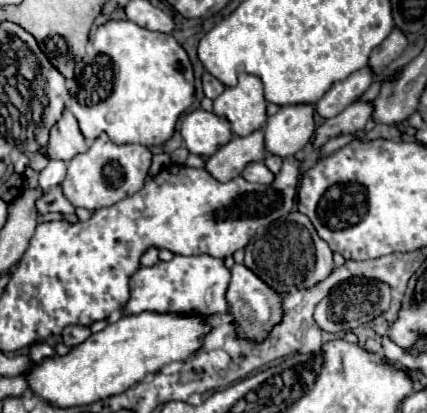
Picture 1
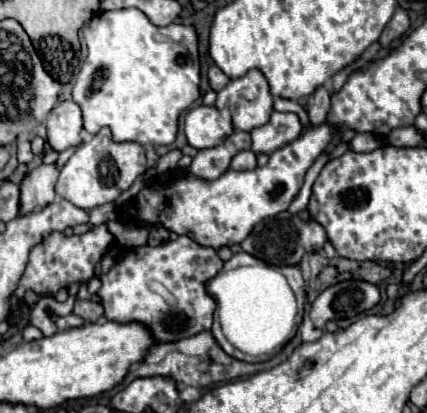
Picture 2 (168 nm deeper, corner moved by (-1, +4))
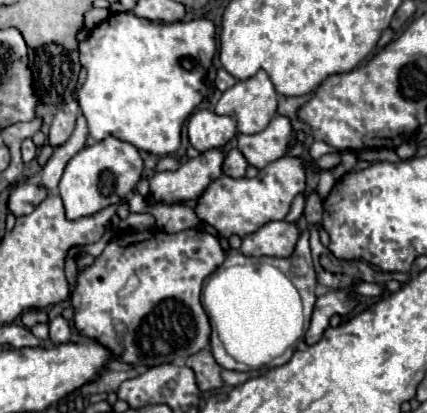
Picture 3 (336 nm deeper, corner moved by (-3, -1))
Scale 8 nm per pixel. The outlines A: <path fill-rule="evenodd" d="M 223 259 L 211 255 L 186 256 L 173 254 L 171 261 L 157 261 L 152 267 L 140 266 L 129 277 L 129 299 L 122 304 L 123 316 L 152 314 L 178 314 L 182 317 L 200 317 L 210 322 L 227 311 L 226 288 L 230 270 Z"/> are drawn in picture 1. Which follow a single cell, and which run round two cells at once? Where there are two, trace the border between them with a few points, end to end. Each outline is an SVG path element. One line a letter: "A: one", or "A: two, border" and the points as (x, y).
A: one

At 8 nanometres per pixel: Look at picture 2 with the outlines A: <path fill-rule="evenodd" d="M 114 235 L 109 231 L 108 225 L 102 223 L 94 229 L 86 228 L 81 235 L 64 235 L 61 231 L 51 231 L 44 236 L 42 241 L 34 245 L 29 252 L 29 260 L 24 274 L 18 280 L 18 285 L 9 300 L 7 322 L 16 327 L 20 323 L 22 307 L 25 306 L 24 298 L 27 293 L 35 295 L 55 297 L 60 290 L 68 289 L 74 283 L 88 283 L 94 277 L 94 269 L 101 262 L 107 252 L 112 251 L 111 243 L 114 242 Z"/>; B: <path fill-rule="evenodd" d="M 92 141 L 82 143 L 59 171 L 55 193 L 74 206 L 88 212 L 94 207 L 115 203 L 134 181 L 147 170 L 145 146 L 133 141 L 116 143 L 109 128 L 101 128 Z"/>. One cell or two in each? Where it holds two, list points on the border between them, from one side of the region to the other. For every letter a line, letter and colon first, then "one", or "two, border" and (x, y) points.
A: one
B: one

